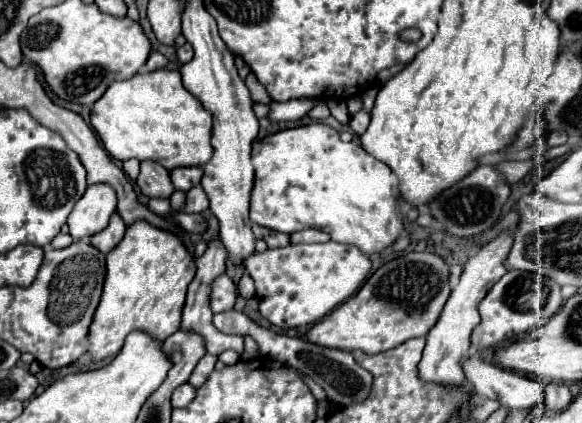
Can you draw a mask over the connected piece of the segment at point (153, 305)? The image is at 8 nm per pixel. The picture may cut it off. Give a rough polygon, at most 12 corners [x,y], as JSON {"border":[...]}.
{"border":[[144,220],[108,254],[88,354],[180,328],[196,264]]}

